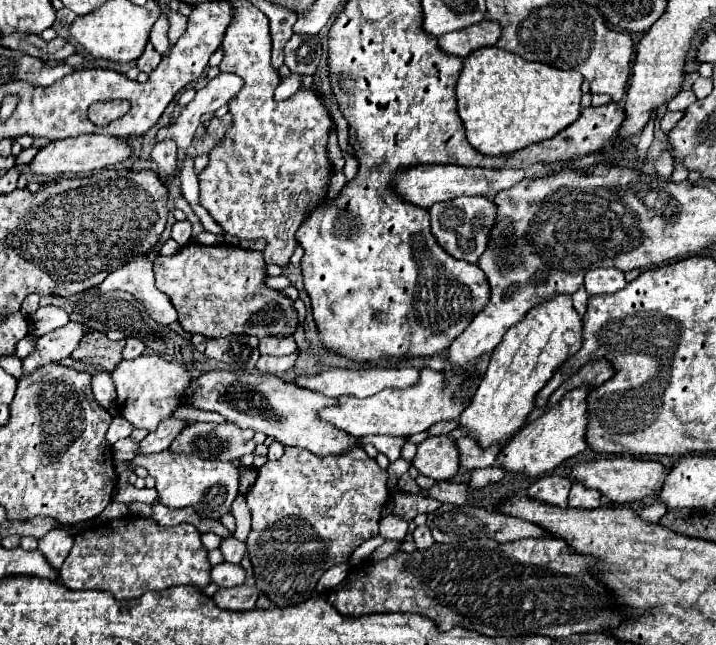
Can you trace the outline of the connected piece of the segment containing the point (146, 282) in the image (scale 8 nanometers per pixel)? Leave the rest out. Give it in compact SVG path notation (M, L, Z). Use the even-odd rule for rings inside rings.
M147 255L135 257L123 267L115 269L113 273L107 275L107 279L99 285L99 291L109 293L109 291L129 291L139 299L139 303L145 307L145 311L155 319L159 325L169 327L171 323L177 321L177 311L171 307L171 301L167 295L163 295L155 287L155 275L153 275L153 261Z

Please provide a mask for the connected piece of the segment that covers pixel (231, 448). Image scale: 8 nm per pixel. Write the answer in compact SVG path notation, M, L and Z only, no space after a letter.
M193 423L185 427L175 443L171 443L171 451L175 453L193 453L203 459L219 459L219 461L237 461L239 457L255 451L253 429L241 429L235 423Z

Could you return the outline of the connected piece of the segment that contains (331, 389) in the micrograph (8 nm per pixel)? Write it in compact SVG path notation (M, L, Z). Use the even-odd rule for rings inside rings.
M363 367L363 369L329 369L329 371L321 371L317 375L309 375L309 377L295 377L293 383L297 383L299 387L323 393L327 397L341 397L341 395L353 395L353 397L369 397L375 395L383 389L403 389L403 387L411 387L411 383L417 383L419 379L419 371L413 367Z

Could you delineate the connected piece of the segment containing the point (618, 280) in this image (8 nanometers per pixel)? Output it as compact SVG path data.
M591 269L585 275L585 291L589 295L603 295L603 293L617 293L625 289L627 281L623 271L615 269Z

